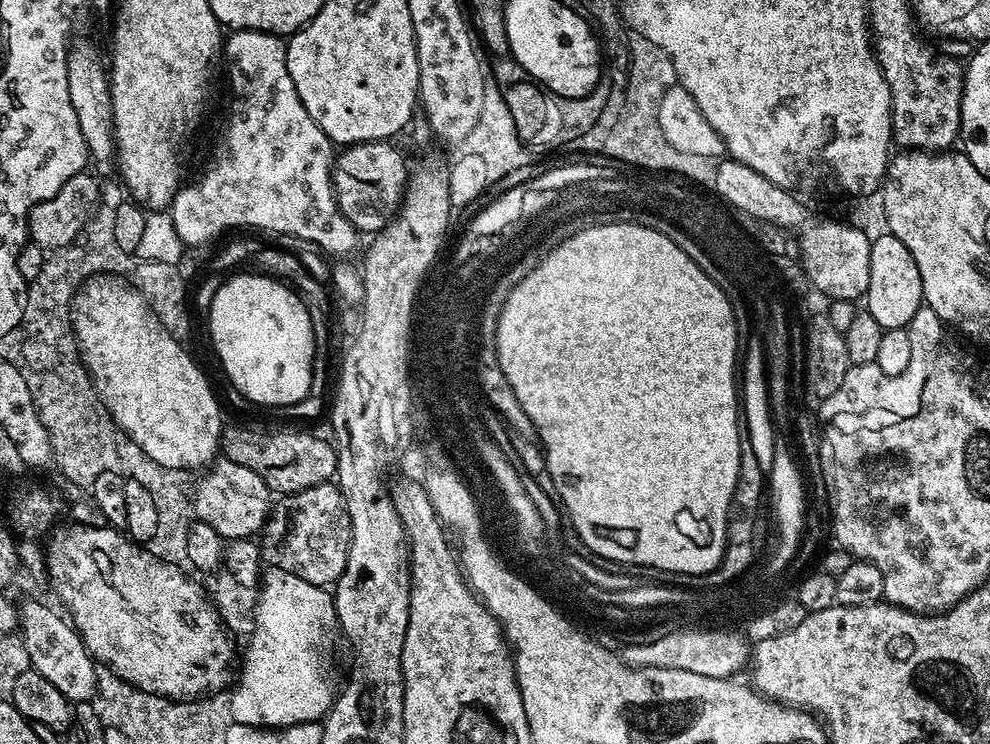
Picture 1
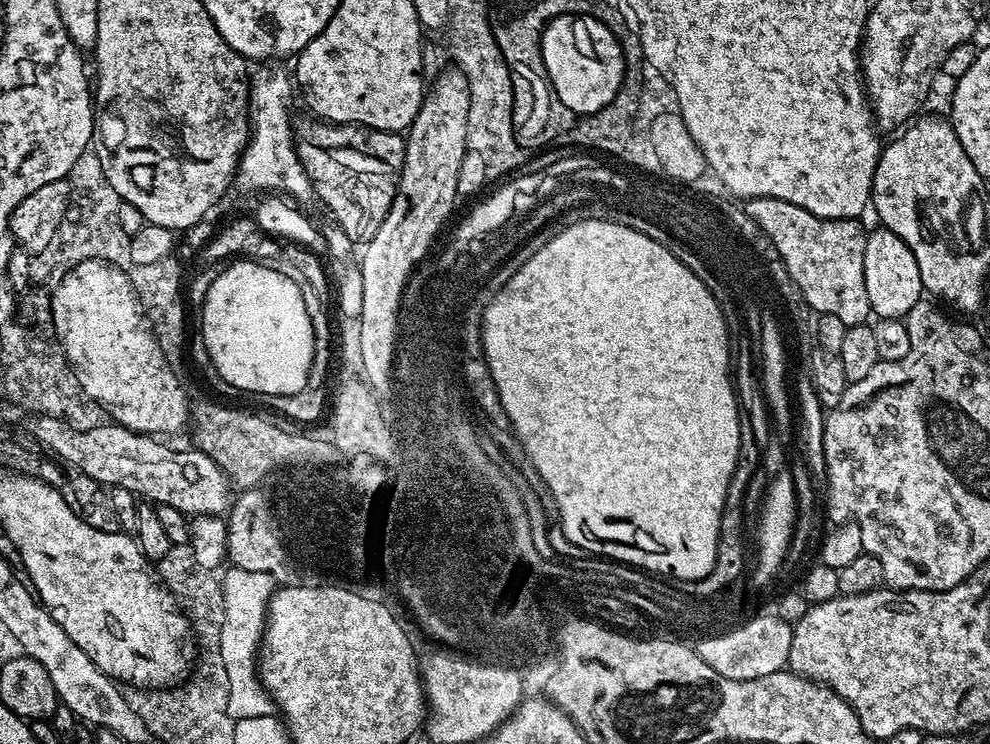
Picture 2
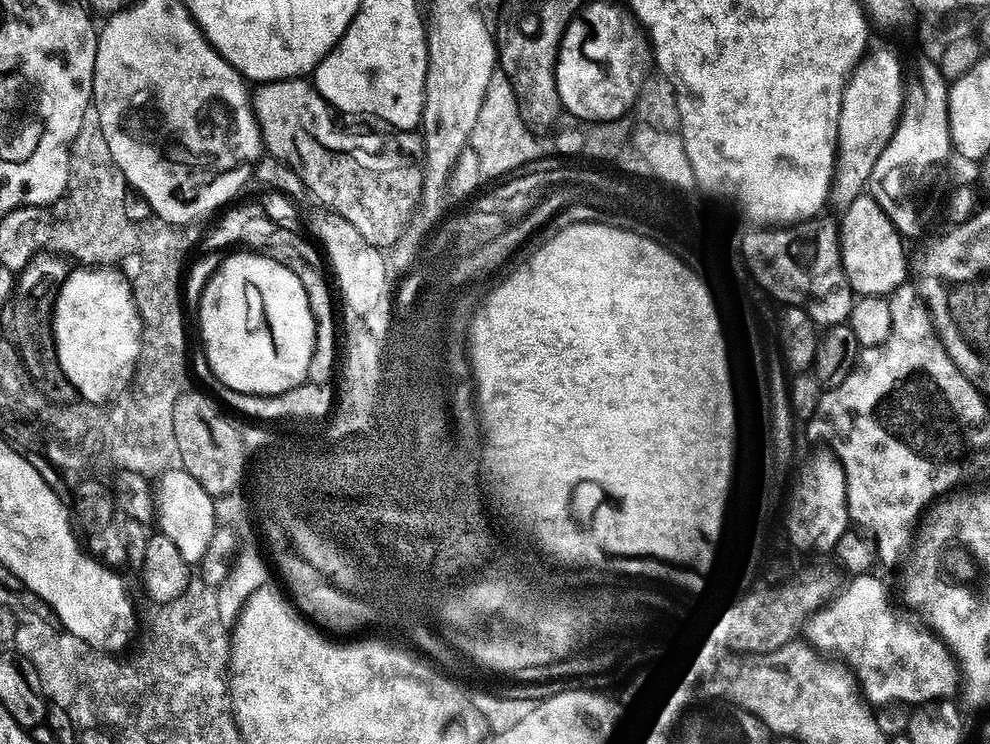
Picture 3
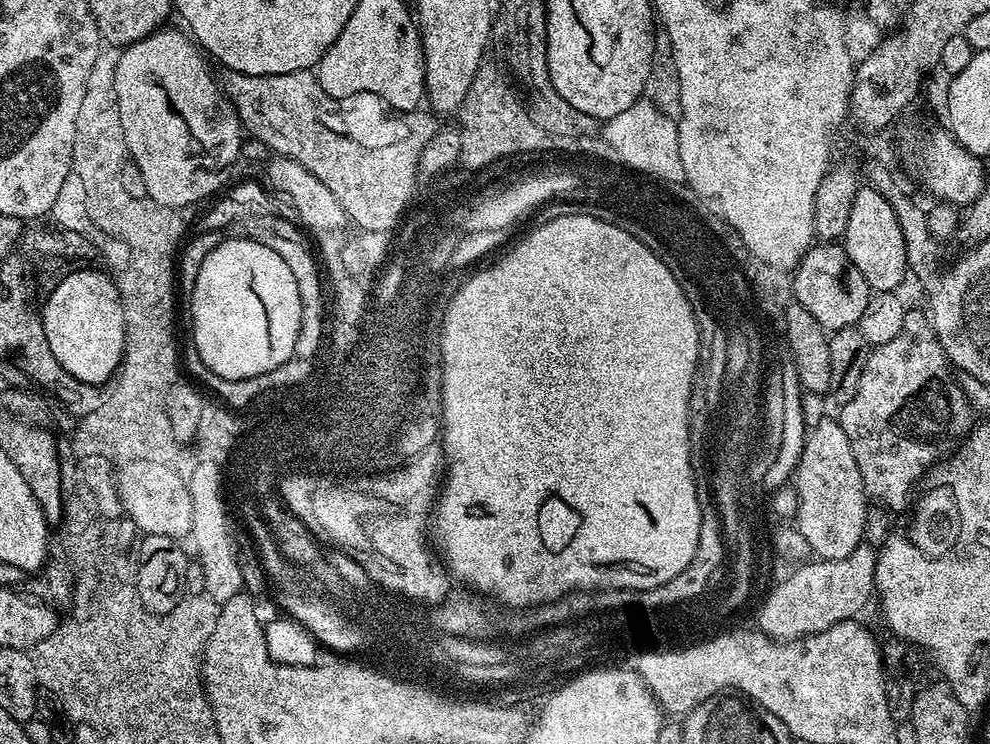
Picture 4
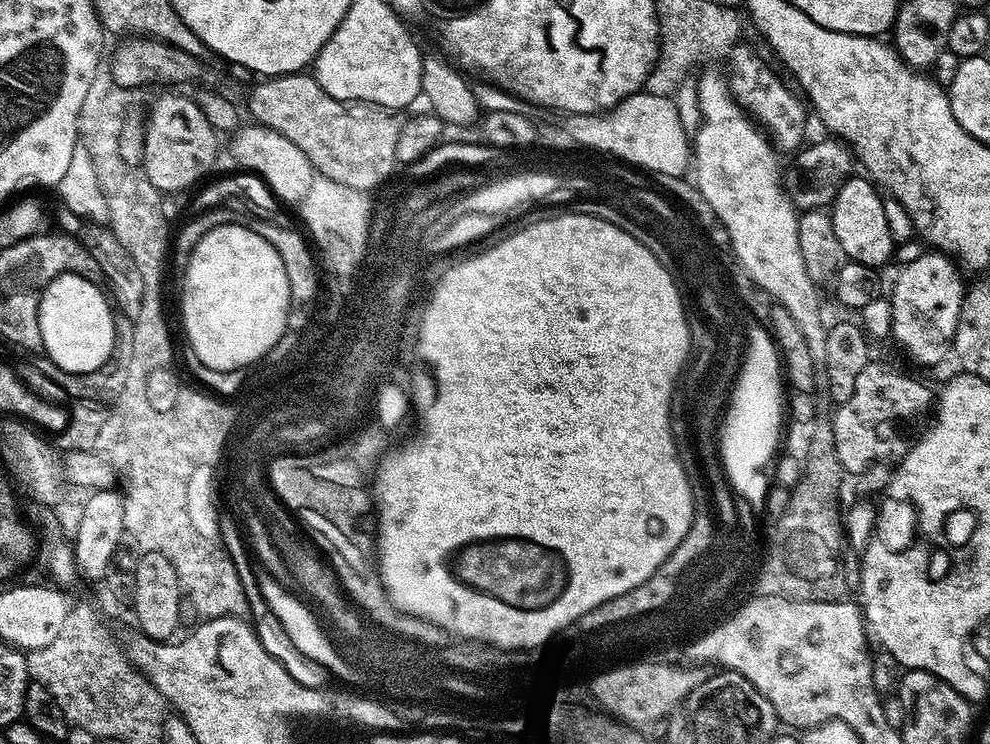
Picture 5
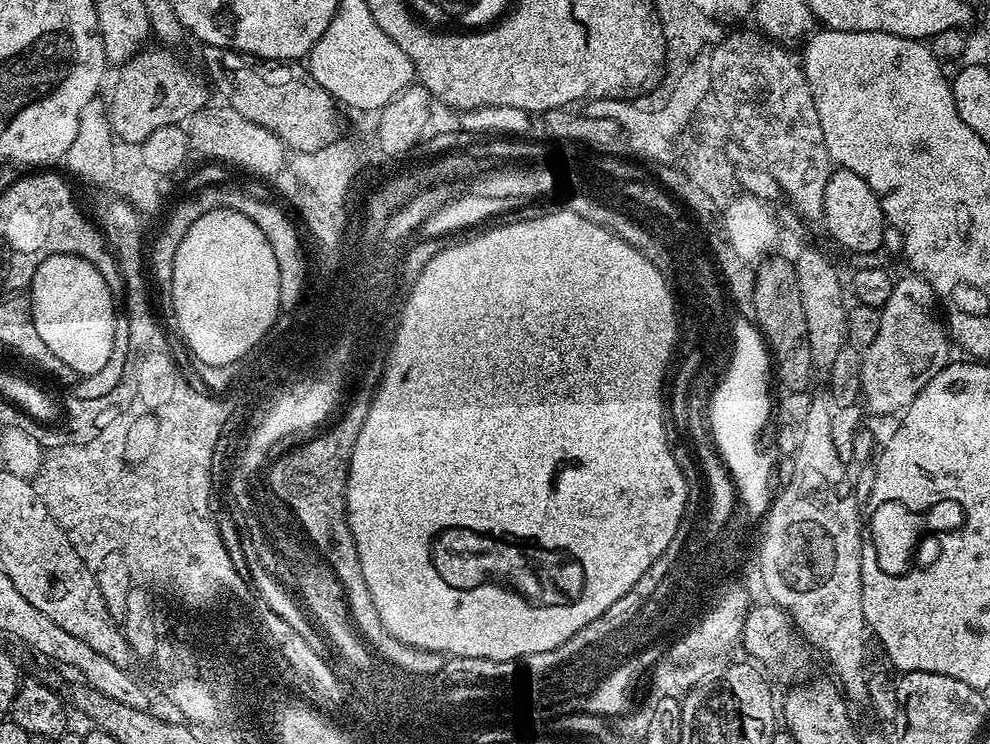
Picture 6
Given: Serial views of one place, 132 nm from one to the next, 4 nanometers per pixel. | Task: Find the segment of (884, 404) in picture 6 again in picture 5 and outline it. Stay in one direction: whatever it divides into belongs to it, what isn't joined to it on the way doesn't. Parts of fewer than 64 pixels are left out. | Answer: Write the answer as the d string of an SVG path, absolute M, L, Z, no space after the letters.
M924 250L921 256L916 256L896 276L896 285L892 288L892 334L891 339L897 340L904 347L904 352L916 364L932 364L940 366L952 352L952 339L958 330L960 311L964 305L966 283L962 277L957 261L951 256L945 256L935 250Z

